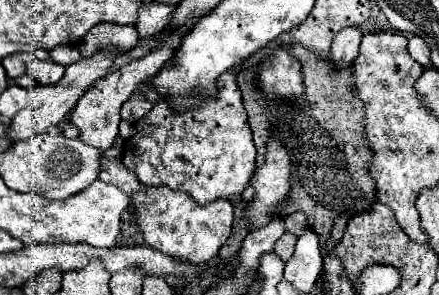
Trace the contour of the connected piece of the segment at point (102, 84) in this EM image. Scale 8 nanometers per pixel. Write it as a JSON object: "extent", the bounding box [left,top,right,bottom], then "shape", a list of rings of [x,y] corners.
{"extent":[69,24,193,150],"shape":[[[189,24],[187,28],[177,30],[175,34],[171,34],[171,36],[165,40],[165,44],[161,44],[161,46],[159,46],[157,50],[153,50],[149,56],[145,56],[145,58],[141,58],[141,60],[135,60],[135,62],[123,66],[119,72],[107,74],[105,78],[97,80],[97,84],[95,84],[93,88],[89,88],[89,90],[79,98],[79,102],[75,104],[69,120],[71,120],[71,124],[73,124],[75,128],[79,128],[79,132],[81,132],[81,134],[79,134],[79,140],[81,140],[81,142],[85,142],[85,144],[89,144],[89,146],[93,146],[93,148],[99,148],[99,150],[107,150],[107,148],[113,146],[113,140],[115,140],[115,136],[119,134],[117,126],[119,126],[119,120],[121,120],[121,116],[119,116],[121,104],[139,88],[139,84],[141,84],[143,80],[147,80],[149,76],[157,74],[159,68],[169,62],[169,58],[173,56],[175,48],[181,44],[181,36],[183,36],[187,30],[191,30],[191,28],[193,28],[193,24]]]}

